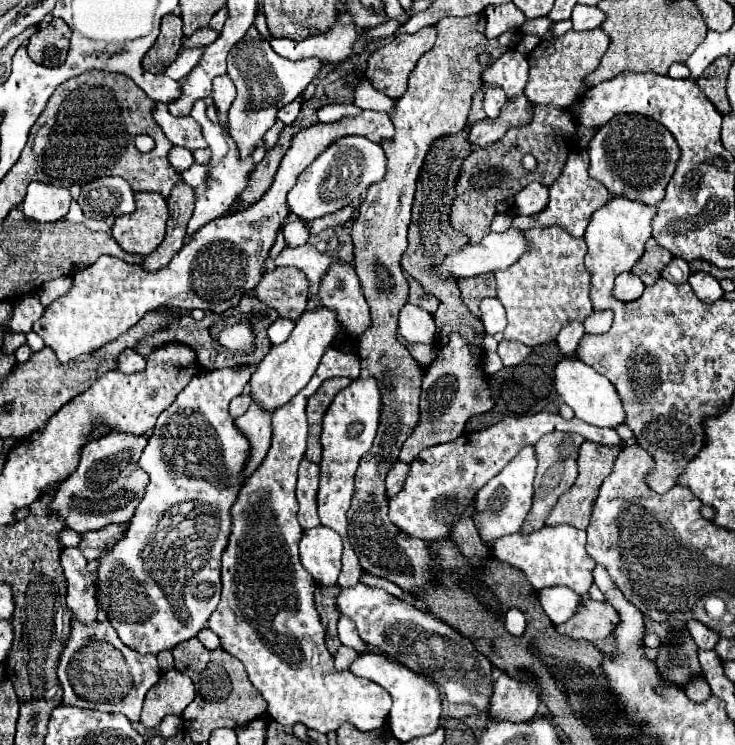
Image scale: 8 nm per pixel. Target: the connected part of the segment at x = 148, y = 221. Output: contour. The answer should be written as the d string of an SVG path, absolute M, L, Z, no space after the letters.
M142 191L136 193L136 211L120 215L116 219L112 227L112 237L124 251L148 255L162 243L166 221L166 199L162 195Z

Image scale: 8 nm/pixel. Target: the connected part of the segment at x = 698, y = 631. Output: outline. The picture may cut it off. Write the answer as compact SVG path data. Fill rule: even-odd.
M688 621L688 631L700 649L714 649L714 645L718 643L718 635L698 621Z

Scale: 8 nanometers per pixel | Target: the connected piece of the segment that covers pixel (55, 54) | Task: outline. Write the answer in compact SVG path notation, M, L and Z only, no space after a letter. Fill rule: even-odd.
M52 19L48 27L40 29L30 37L26 49L34 63L46 67L58 67L66 61L68 45L70 45L70 27L62 19Z

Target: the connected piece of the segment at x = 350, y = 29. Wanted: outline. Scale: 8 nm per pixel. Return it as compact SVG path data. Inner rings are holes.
M344 13L344 15L338 15L332 29L326 31L324 35L314 35L300 43L292 39L270 39L270 45L278 55L292 61L316 57L316 59L322 59L322 63L340 67L356 55L352 49L356 39L358 39L356 27L354 23L350 23L350 17Z

